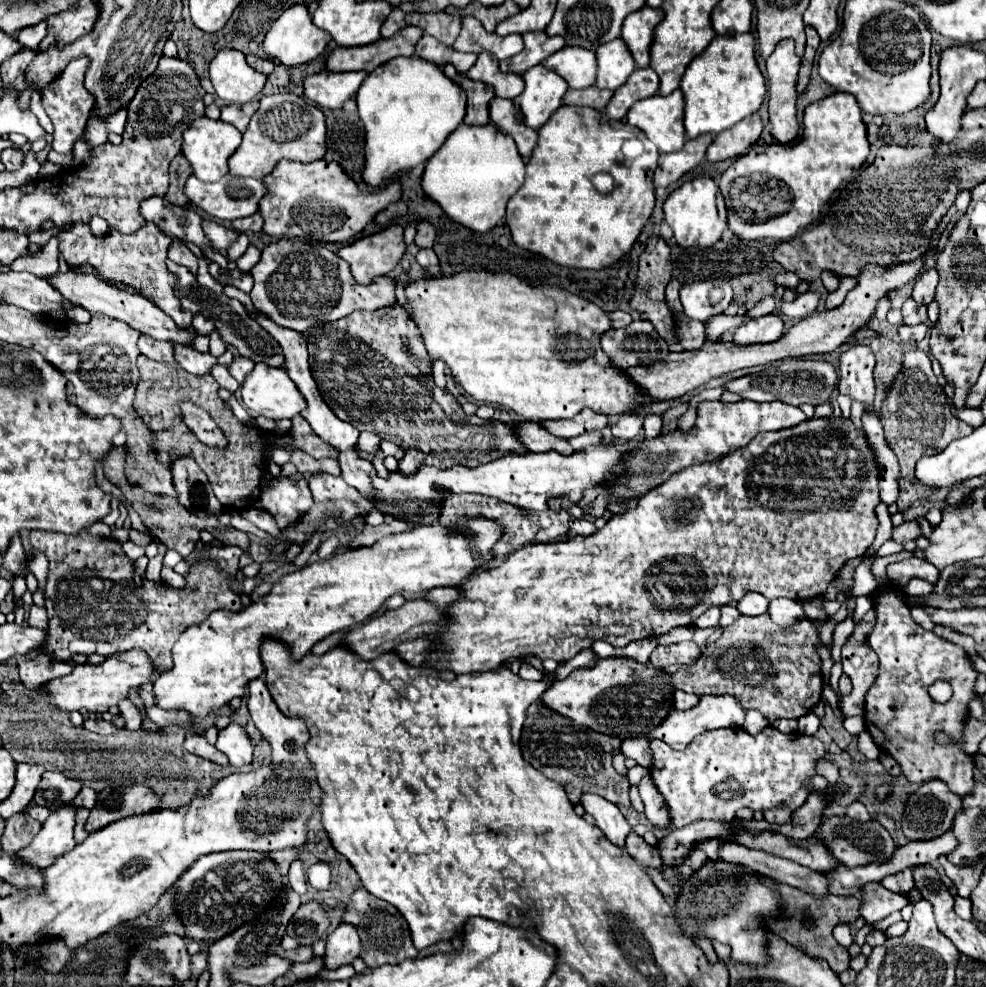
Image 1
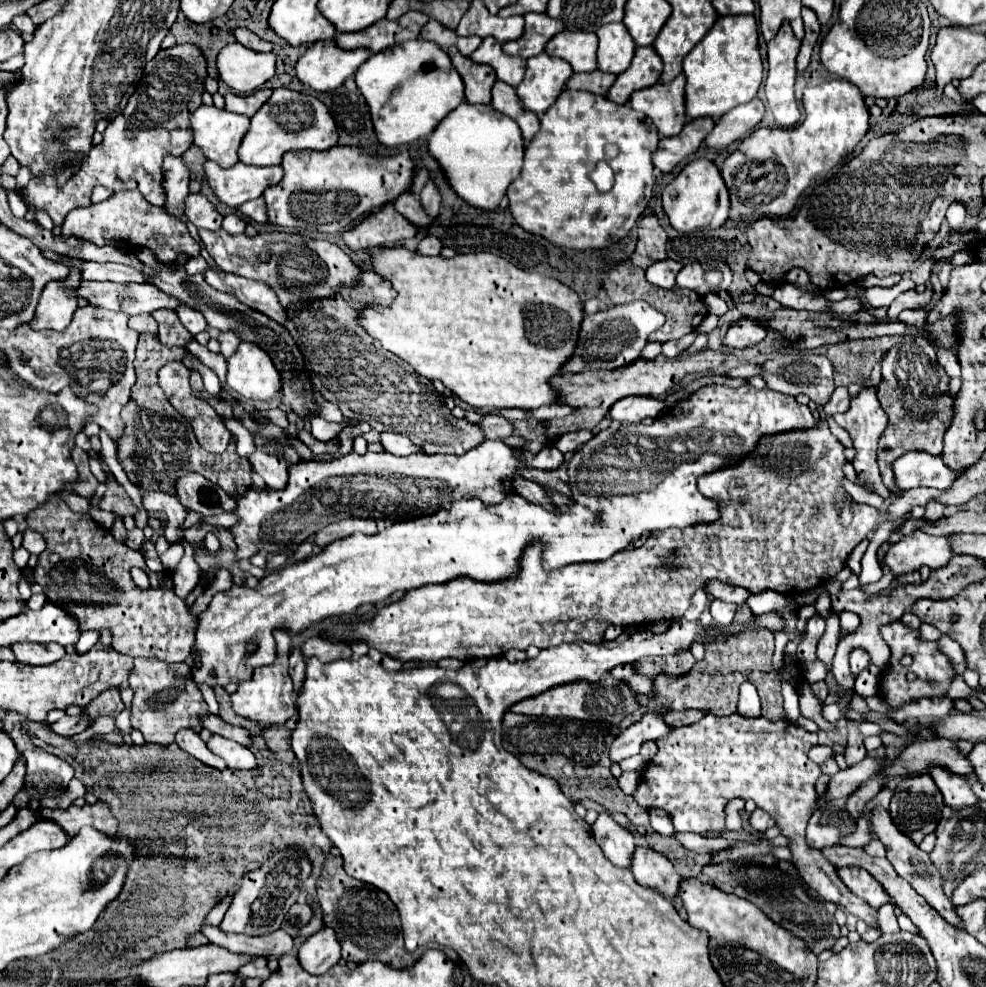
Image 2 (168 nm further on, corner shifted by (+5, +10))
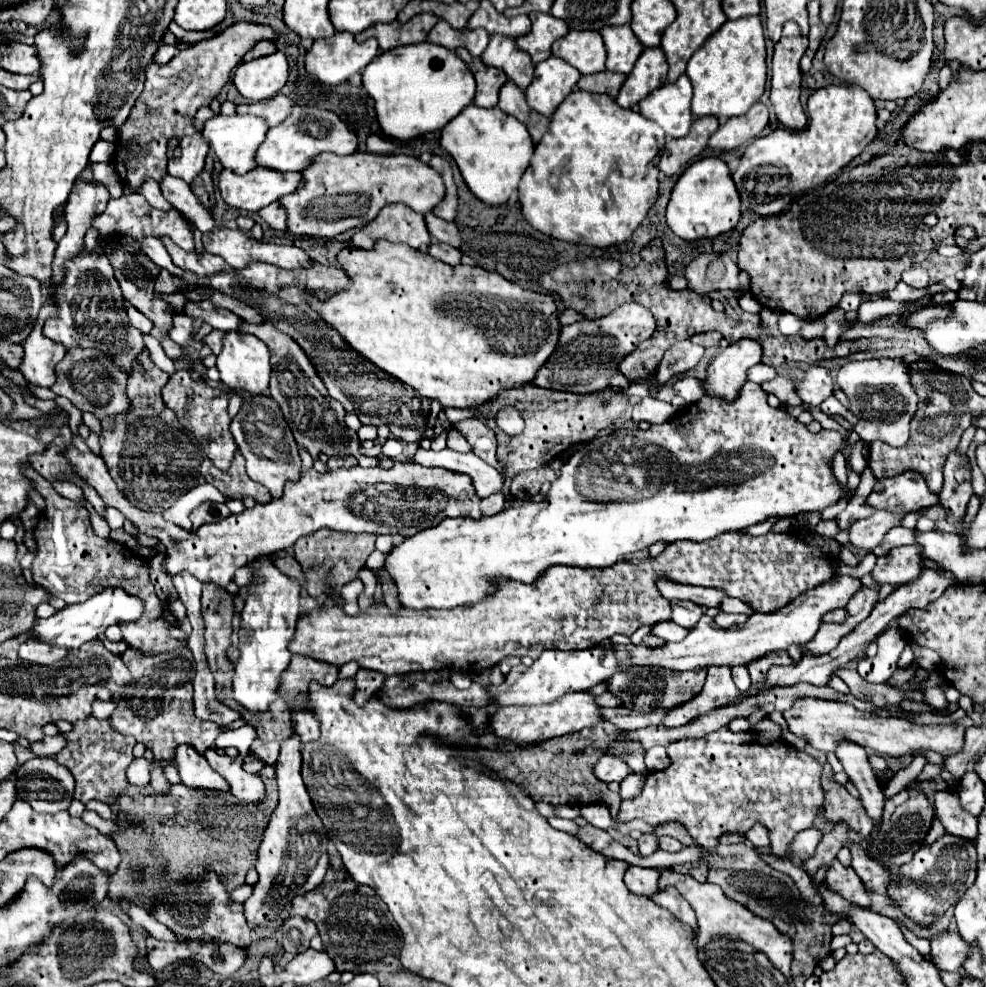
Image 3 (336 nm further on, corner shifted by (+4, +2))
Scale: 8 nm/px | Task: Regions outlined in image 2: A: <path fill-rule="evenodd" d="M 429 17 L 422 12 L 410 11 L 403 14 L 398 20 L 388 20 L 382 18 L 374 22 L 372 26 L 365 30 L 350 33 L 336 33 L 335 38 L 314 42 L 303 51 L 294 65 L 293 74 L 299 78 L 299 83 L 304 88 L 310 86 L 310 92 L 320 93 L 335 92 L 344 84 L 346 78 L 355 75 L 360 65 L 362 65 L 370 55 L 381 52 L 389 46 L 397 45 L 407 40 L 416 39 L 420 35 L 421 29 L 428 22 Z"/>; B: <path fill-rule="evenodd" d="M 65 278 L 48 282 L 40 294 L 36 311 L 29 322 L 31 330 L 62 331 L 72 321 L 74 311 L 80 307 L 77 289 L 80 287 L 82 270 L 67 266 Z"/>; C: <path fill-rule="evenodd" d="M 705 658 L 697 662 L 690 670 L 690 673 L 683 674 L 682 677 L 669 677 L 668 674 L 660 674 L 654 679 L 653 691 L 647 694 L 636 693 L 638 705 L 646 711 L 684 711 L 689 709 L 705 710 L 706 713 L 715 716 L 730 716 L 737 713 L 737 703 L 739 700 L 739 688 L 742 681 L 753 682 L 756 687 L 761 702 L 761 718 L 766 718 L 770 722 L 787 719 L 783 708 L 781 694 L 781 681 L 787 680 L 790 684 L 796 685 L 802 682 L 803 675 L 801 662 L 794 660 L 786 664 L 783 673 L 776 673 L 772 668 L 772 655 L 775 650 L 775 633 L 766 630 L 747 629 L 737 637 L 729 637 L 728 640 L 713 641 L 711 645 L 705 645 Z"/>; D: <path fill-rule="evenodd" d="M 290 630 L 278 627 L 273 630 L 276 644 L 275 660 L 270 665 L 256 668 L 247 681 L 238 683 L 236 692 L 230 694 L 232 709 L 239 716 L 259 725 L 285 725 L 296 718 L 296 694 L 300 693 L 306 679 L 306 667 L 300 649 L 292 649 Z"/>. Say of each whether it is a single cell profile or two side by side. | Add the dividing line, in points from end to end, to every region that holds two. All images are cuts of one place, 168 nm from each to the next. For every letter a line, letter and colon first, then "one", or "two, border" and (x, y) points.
A: two, border (335, 38), (335, 42), (343, 49), (366, 47), (372, 53)
B: one
C: one
D: two, border (293, 650), (288, 656), (287, 674), (296, 693)

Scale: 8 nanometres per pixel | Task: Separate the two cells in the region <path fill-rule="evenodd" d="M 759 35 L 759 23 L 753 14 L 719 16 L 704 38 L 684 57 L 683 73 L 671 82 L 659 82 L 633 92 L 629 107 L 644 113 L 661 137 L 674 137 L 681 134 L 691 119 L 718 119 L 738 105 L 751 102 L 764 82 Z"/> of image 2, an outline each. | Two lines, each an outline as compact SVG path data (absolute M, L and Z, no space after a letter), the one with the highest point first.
M753 14L719 16L707 34L684 57L686 75L685 109L689 119L718 119L738 105L756 98L764 82L764 68L759 49L759 23Z
M680 73L671 82L633 92L628 105L644 113L661 137L674 137L690 120L685 109L686 83L686 75Z

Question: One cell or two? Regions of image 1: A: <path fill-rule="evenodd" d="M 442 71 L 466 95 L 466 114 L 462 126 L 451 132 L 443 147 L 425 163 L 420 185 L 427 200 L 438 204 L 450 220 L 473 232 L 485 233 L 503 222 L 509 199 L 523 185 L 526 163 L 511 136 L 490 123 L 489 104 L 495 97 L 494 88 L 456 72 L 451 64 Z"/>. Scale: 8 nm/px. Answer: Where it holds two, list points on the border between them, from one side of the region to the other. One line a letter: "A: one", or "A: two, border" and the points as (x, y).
A: two, border (490, 123), (485, 125), (462, 124)

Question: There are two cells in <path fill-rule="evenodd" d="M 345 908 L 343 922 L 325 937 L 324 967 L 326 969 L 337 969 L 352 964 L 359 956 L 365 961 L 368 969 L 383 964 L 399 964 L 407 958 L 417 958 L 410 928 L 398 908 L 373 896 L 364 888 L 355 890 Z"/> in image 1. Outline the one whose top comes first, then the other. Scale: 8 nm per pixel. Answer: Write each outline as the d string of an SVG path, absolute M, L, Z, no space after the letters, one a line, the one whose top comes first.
M364 888L355 890L345 908L342 920L358 928L363 944L362 959L368 969L383 964L399 964L407 958L417 958L410 928L398 908L373 896Z
M343 921L337 929L327 933L325 941L324 967L326 969L340 968L340 966L352 964L359 956L362 957L362 937L354 924Z

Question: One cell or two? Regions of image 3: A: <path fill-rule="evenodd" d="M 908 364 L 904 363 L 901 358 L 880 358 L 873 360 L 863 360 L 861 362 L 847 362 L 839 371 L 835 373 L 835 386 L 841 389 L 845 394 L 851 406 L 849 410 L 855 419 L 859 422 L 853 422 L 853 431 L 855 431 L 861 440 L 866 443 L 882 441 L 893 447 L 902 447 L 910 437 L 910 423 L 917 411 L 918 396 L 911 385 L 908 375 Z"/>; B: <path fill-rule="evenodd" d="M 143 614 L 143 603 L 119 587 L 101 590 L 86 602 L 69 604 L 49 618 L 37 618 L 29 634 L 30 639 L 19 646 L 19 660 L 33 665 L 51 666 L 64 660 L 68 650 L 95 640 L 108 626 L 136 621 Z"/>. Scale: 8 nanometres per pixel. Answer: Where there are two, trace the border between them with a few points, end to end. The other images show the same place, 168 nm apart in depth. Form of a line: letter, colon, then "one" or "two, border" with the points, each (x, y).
A: one
B: two, border (30, 639), (44, 641), (51, 645), (64, 647), (67, 650)

